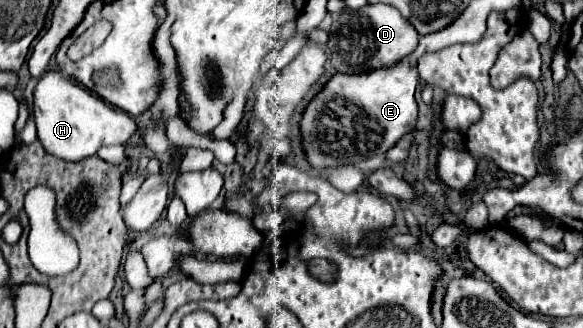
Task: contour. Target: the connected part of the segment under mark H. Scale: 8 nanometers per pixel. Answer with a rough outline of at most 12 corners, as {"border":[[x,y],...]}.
{"border":[[47,70],[37,138],[71,162],[125,144],[135,120]]}

